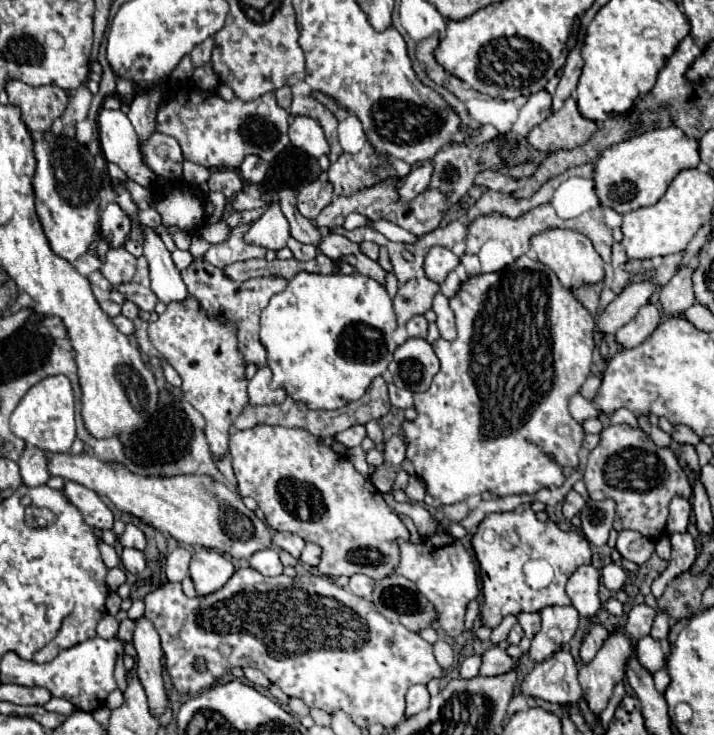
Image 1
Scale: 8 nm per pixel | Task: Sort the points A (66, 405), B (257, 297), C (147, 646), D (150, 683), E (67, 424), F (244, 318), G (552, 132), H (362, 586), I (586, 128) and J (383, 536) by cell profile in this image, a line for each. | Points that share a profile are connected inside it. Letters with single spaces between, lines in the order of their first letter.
A E
B F
C D
G I
H
J

